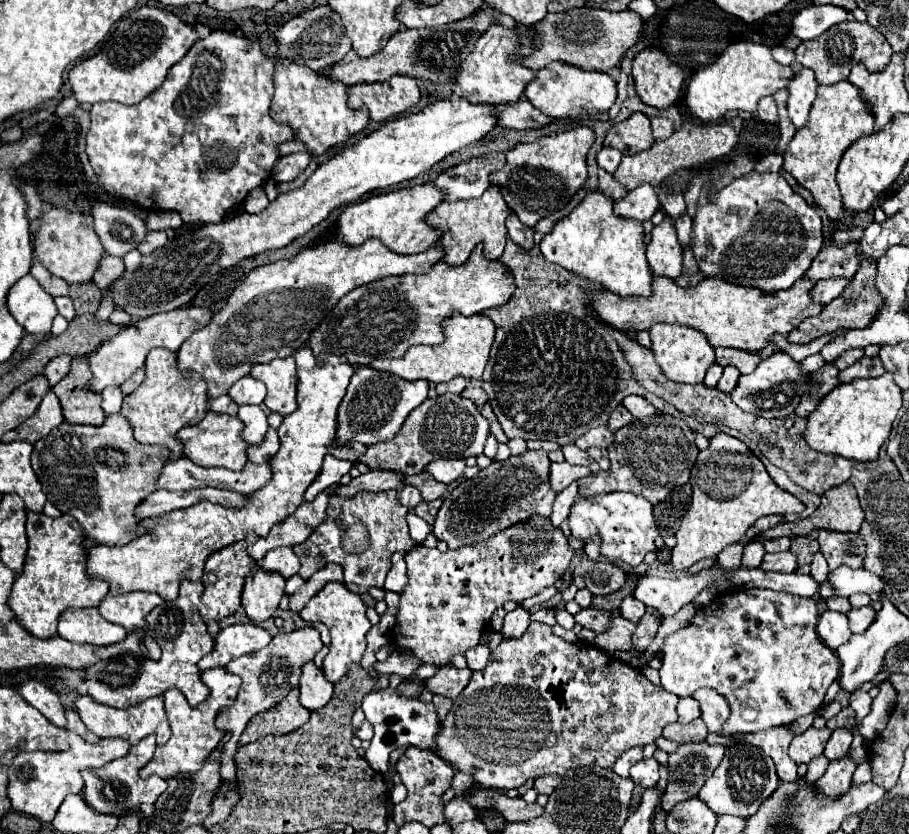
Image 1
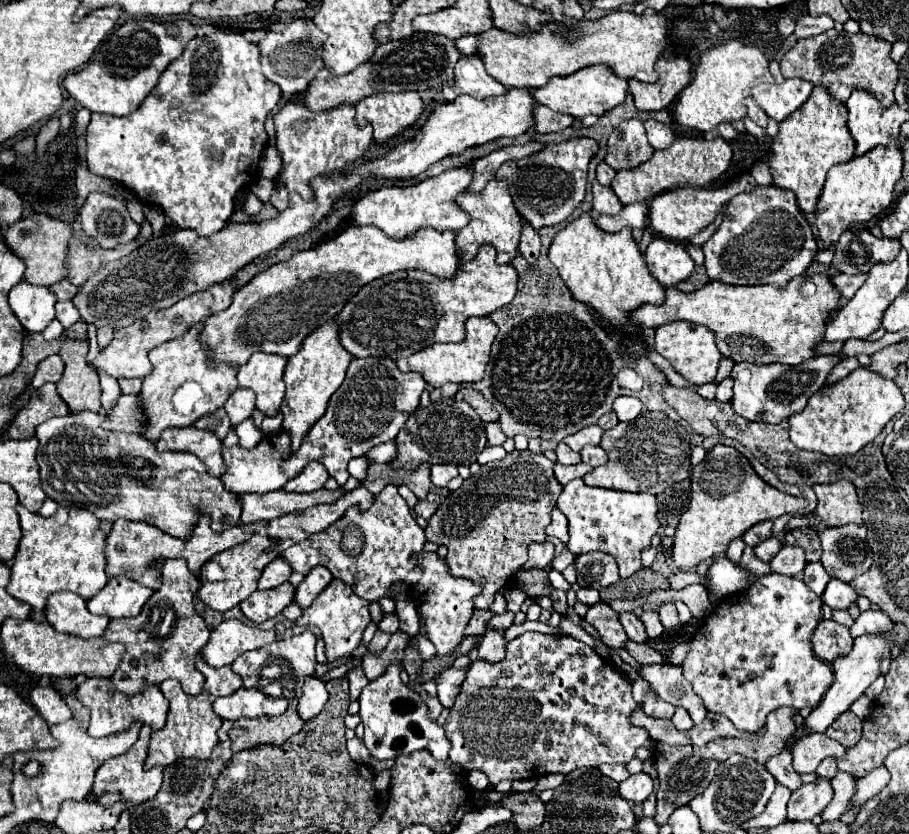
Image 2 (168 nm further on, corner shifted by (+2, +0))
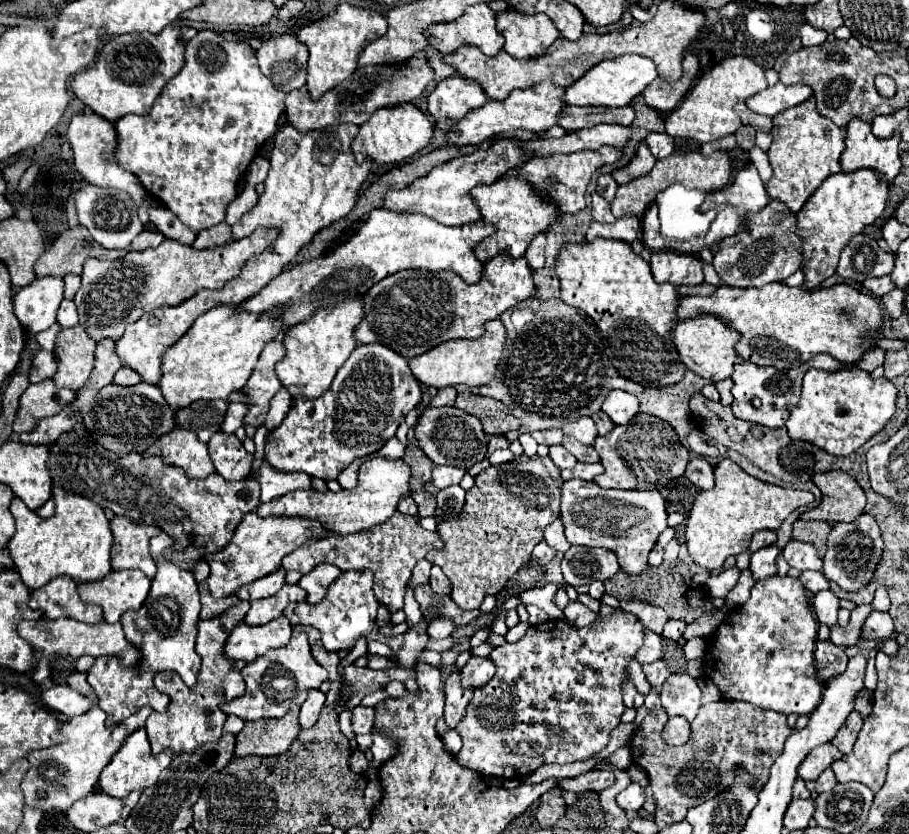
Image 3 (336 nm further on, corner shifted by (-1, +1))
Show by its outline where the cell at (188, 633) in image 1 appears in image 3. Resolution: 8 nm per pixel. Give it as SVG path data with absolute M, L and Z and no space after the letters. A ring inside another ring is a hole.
M167 533L155 535L151 541L151 557L157 563L157 573L151 581L151 591L143 603L141 609L137 611L127 611L121 617L123 631L127 639L143 649L143 671L175 671L183 679L185 685L195 687L201 657L195 653L195 637L197 637L197 621L199 621L199 591L197 591L197 581L191 571L185 571L177 567L173 561L165 559L163 549L173 545L173 537Z

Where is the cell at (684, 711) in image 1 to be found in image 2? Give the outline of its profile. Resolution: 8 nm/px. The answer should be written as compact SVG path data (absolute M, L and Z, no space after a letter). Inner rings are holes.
M676 708L674 716L672 716L672 724L678 730L688 730L688 728L692 728L692 718L688 716L688 712L684 712L684 708Z

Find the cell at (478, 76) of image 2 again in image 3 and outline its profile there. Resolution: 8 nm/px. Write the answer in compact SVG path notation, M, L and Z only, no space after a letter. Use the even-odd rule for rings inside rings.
M457 75L441 81L427 99L427 109L435 119L459 121L469 111L483 107L487 97L477 83L465 81Z

